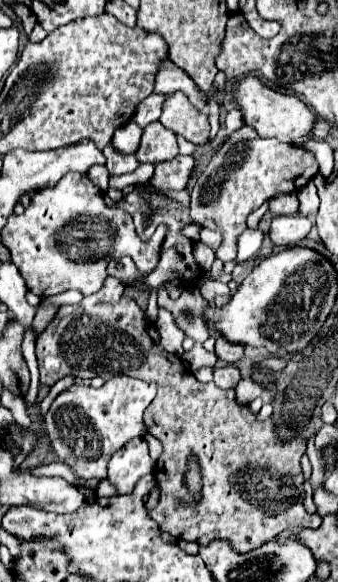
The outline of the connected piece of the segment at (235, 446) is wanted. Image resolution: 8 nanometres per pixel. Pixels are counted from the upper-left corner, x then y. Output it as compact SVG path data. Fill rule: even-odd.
M107 278L99 292L85 296L75 306L63 306L59 310L51 326L39 336L35 348L41 384L53 386L59 378L65 376L101 376L107 380L117 374L157 382L159 392L153 404L149 404L145 410L145 426L163 444L163 454L155 462L153 470L161 498L153 510L147 510L147 514L161 526L161 530L169 532L175 540L197 542L199 546L207 546L213 540L227 540L237 554L247 554L271 540L275 536L275 528L317 528L321 524L321 516L309 514L303 506L305 478L301 470L301 456L307 450L305 438L279 438L275 432L273 418L257 420L257 414L253 414L247 404L239 404L235 400L235 390L223 390L213 382L199 382L179 356L169 354L159 346L157 328L145 318L143 310L133 300L127 300L123 296L123 290L125 288L119 280ZM189 452L197 452L205 476L205 492L199 500L199 506L195 506L195 502L189 502L191 496L183 486L183 474L187 470Z

